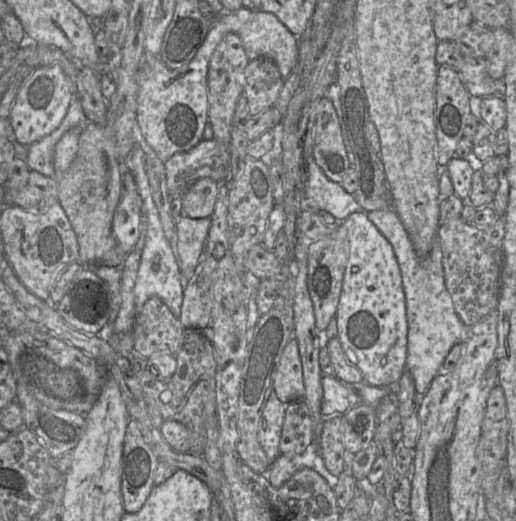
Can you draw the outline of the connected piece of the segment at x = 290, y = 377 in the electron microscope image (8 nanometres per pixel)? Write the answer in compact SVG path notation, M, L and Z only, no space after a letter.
M295 338L288 342L282 353L274 376L274 390L283 403L304 398L303 366Z

